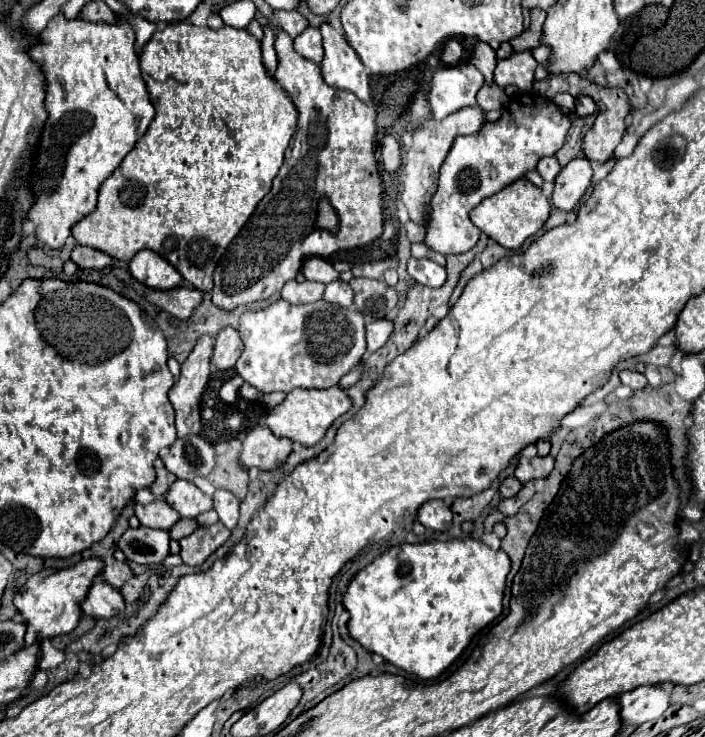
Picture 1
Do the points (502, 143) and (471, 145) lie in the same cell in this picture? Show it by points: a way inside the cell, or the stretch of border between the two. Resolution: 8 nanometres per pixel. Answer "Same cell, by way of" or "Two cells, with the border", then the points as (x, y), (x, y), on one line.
Same cell, by way of (487, 152)

